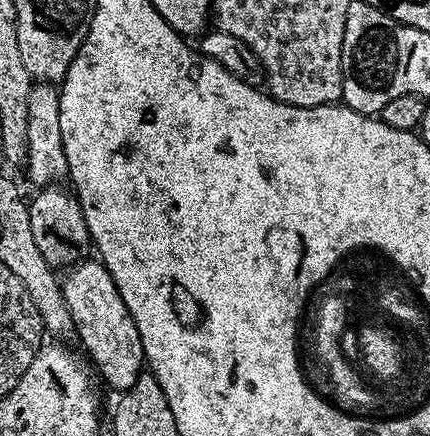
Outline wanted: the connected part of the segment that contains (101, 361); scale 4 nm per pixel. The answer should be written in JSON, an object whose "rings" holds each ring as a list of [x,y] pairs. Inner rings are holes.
{"rings":[[[82,260],[66,272],[69,274],[60,282],[63,299],[67,299],[71,319],[75,319],[76,340],[81,340],[89,352],[88,360],[96,376],[116,391],[124,391],[143,376],[146,368],[139,327],[135,327],[135,319],[131,319],[131,311],[127,311],[127,303],[123,303],[123,295],[119,295],[119,287],[115,287],[107,267],[100,260],[89,260]]]}

